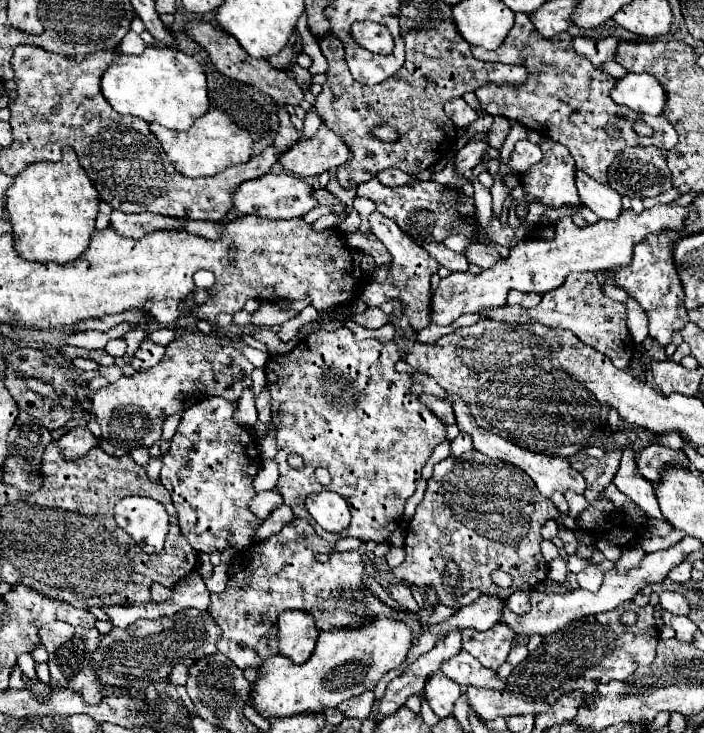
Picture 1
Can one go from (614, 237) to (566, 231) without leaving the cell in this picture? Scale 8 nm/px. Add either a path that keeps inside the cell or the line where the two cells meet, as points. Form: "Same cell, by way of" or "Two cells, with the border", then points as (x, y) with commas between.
Same cell, by way of (590, 235)

